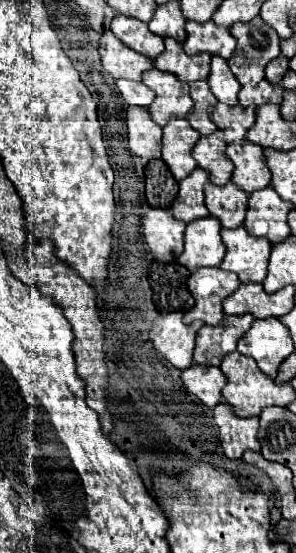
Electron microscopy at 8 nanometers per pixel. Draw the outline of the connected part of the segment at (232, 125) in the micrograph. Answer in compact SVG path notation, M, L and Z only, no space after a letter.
M215 104L209 116L217 124L217 128L223 130L225 142L235 142L245 138L249 128L255 124L255 110L257 108L243 108L239 104L237 106Z

